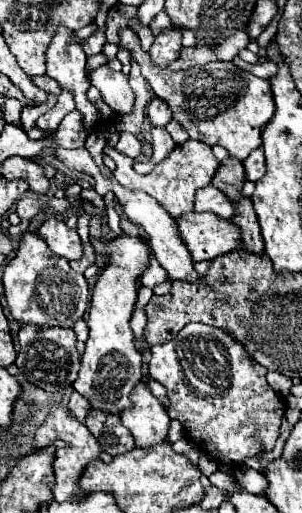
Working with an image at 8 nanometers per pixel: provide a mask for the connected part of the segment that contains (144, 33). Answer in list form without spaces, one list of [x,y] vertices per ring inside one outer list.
[[[135,18],[129,22],[129,26],[137,30],[137,34],[139,34],[139,40],[141,40],[141,48],[145,48],[145,52],[147,52],[147,50],[151,48],[153,40],[155,40],[155,36],[151,34],[151,30],[149,30],[149,28],[141,28],[141,26],[137,24],[137,20],[135,20]]]

